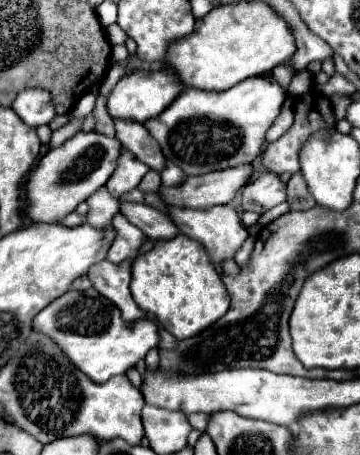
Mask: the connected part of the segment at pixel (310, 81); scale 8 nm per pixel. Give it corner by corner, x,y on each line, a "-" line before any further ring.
308,70
296,72
294,78
292,78
292,82
290,82
290,94
292,96
306,94
308,90
312,90
312,86
314,86
314,76

